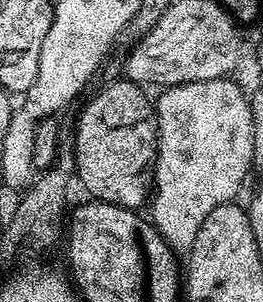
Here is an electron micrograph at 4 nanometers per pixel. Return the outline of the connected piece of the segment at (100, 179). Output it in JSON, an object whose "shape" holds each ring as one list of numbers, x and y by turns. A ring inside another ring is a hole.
{"shape":[[121,77,104,84,98,95,85,103,77,119,77,136,71,140,73,155,77,159,76,178,90,191,94,200,130,209,146,206,153,186,153,165,157,161,157,109,152,98,145,96,146,88]]}

